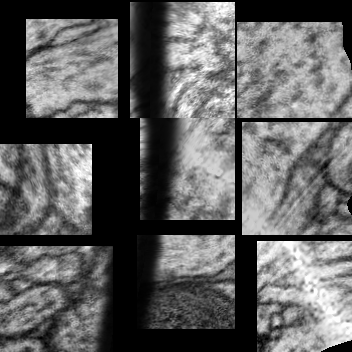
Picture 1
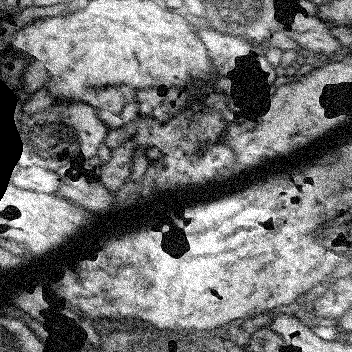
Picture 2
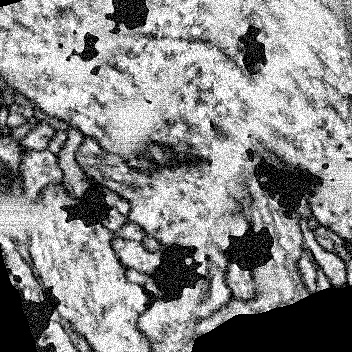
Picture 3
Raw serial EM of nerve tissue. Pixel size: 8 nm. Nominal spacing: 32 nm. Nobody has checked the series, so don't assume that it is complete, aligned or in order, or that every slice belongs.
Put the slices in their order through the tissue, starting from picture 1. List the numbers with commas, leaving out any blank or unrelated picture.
1, 3, 2

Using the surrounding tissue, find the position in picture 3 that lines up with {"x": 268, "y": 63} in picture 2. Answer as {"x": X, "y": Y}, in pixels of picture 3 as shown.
{"x": 28, "y": 134}

